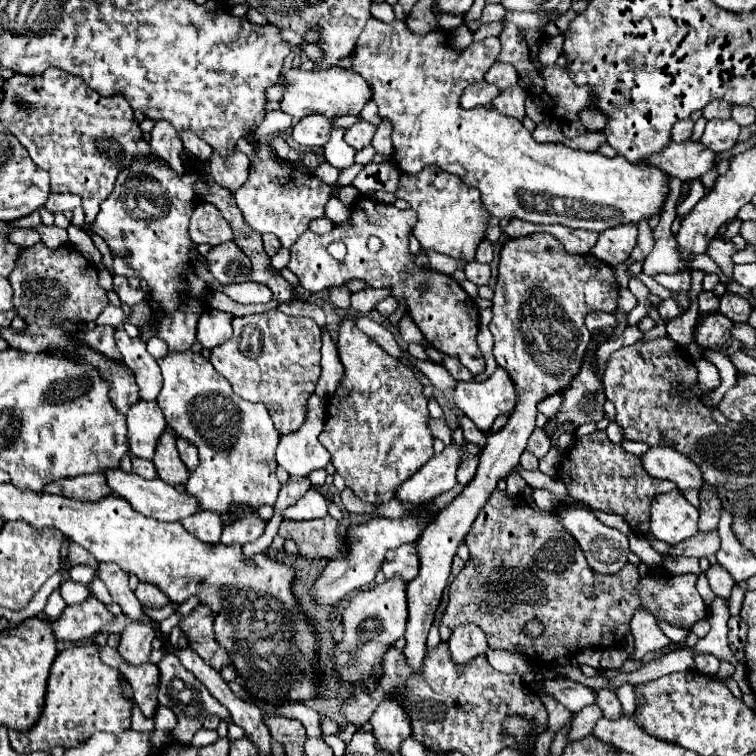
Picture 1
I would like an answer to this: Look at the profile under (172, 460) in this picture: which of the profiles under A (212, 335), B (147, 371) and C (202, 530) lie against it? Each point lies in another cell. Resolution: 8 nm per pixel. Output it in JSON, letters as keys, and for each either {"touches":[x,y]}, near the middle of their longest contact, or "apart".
{"A":"apart","B":"apart","C":"apart"}

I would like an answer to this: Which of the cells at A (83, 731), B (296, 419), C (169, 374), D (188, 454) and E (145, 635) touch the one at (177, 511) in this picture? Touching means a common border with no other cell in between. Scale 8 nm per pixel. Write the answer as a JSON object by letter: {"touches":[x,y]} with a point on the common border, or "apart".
{"A":"apart","B":"apart","C":{"touches":[196,497]},"D":"apart","E":"apart"}

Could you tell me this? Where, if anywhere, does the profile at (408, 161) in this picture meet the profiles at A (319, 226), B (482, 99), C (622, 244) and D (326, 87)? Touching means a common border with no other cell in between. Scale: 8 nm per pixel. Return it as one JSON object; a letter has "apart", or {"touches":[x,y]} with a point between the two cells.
{"A":"apart","B":{"touches":[463,91]},"C":{"touches":[619,226]},"D":{"touches":[365,81]}}

